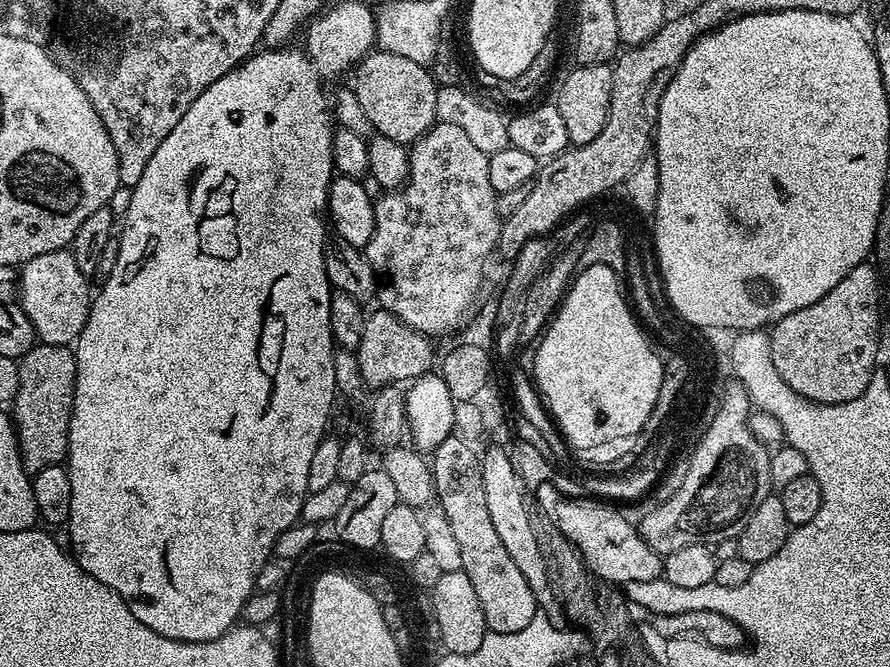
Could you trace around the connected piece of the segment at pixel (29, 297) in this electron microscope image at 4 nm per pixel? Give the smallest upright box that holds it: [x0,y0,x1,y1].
[18,248,94,345]

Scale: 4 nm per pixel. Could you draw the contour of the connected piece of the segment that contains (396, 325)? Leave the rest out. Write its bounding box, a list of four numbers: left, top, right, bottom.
[354,310,432,390]

